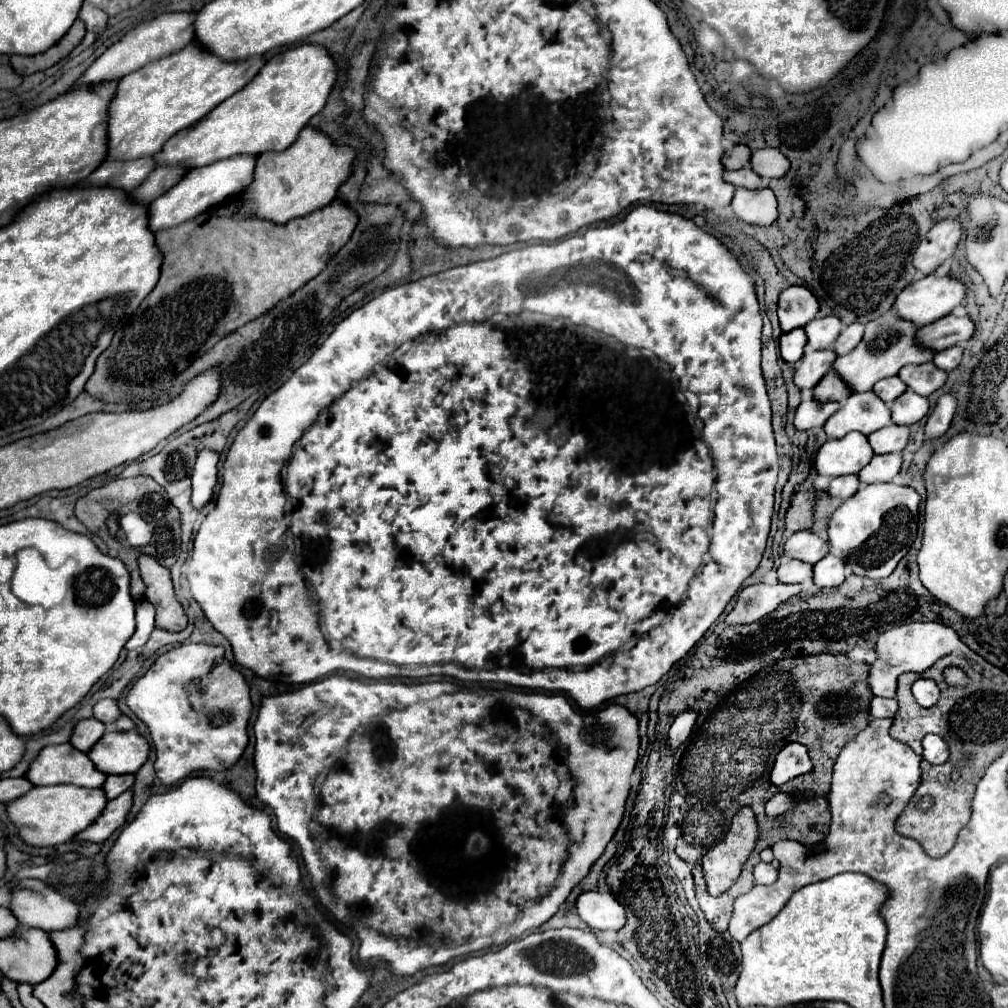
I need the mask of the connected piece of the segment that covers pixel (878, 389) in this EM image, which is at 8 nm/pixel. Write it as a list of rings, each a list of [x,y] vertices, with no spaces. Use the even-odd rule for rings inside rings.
[[[887,377],[887,379],[881,379],[881,381],[875,383],[873,393],[875,393],[881,401],[885,401],[885,403],[891,405],[905,389],[907,389],[907,387],[905,387],[905,383],[903,383],[899,377]]]

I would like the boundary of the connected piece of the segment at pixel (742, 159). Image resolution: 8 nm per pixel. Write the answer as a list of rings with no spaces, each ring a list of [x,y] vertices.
[[[733,145],[729,151],[725,151],[721,163],[725,169],[741,169],[749,163],[751,159],[751,149],[747,145]]]

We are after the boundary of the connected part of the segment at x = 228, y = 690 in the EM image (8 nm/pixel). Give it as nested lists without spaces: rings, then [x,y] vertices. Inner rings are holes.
[[[183,643],[175,649],[165,651],[157,657],[157,661],[151,665],[151,669],[139,677],[133,687],[127,693],[127,705],[129,709],[141,717],[141,721],[147,725],[153,747],[155,747],[155,773],[161,779],[163,785],[175,785],[193,771],[203,769],[227,769],[237,763],[237,759],[243,755],[249,737],[247,737],[247,723],[253,711],[251,697],[249,697],[249,685],[245,683],[243,675],[229,665],[229,661],[223,657],[223,647],[217,645],[205,645],[205,643]],[[195,683],[199,691],[205,695],[205,709],[195,711],[187,699],[187,693],[183,685]]]

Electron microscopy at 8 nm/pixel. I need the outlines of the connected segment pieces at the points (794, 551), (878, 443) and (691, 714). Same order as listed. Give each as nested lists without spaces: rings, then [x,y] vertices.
[[[797,531],[787,539],[783,545],[783,555],[789,559],[797,559],[809,565],[815,565],[819,559],[823,559],[829,553],[829,545],[815,537],[811,531]]]
[[[889,425],[883,427],[869,437],[869,445],[873,447],[875,455],[885,455],[885,453],[899,453],[905,449],[909,441],[909,429],[901,425]]]
[[[685,711],[685,713],[677,715],[677,719],[671,723],[671,729],[667,733],[667,745],[671,751],[675,751],[679,745],[683,745],[689,739],[695,719],[697,719],[695,711]]]

